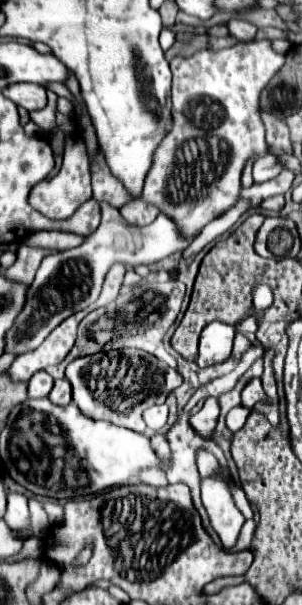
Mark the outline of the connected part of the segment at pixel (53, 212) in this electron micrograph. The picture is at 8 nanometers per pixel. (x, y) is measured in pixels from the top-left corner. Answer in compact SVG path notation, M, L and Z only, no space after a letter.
M69 135L65 139L65 157L63 157L61 171L55 177L35 185L31 193L31 205L51 219L67 219L87 199L91 199L91 173L89 173L89 159L87 159L85 143L79 135Z

